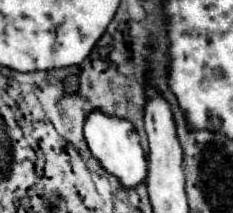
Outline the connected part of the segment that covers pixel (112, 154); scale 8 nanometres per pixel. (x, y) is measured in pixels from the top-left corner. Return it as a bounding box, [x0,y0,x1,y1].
[84,110,148,188]

